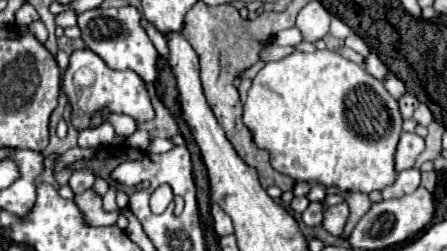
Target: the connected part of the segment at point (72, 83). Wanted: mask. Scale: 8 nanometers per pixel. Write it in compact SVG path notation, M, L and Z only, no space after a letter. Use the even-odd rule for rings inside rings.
M91 49L73 51L69 69L63 73L63 87L65 87L65 93L69 97L69 103L75 109L71 121L77 129L87 129L89 119L97 109L125 113L125 115L133 117L135 121L151 121L155 117L145 81L131 69L125 69L125 71L109 69L101 61L101 57L97 57ZM81 93L83 93L83 99L81 99Z

